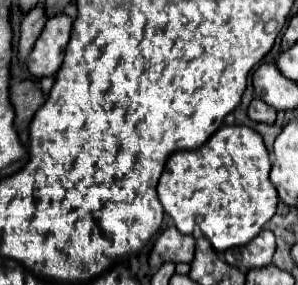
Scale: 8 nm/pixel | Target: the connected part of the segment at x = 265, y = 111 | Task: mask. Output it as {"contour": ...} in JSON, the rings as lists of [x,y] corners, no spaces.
{"contour":[[[255,98],[255,100],[251,100],[251,104],[249,104],[249,108],[247,108],[247,116],[249,116],[251,120],[255,120],[255,122],[273,124],[277,112],[275,112],[269,104],[265,104],[265,102],[261,102],[259,98]]]}

